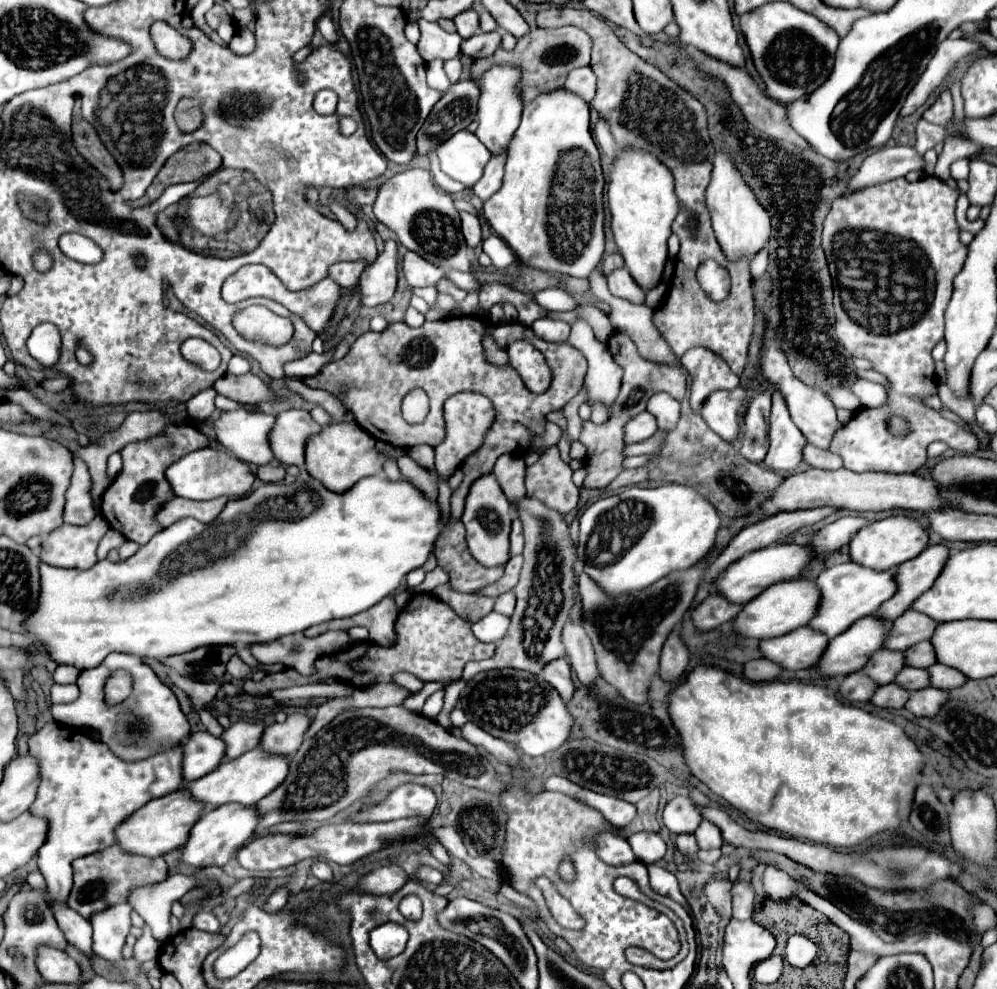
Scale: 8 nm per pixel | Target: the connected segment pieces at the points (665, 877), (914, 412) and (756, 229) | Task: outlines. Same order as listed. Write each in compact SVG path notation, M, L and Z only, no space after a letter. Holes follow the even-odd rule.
M648 865L648 875L650 875L650 887L658 895L666 895L666 897L674 899L676 903L680 903L684 909L688 909L688 903L678 889L678 881L676 881L674 873L670 873L670 871L666 871L664 867L658 867L658 865Z
M898 177L858 193L838 197L824 221L822 247L828 255L828 267L834 283L834 329L838 329L838 341L852 357L872 361L874 371L886 375L892 385L884 407L856 411L852 421L838 429L832 439L830 451L840 455L844 459L844 467L850 471L916 471L926 463L926 447L932 441L944 441L952 449L966 453L974 453L978 449L978 439L972 433L954 431L952 421L940 417L938 411L920 401L922 397L936 393L934 361L930 353L934 345L942 341L944 311L952 295L952 281L960 273L968 255L968 247L958 239L958 225L954 219L956 197L958 193L936 177L922 177L914 183L906 181L906 177ZM892 415L904 415L908 425L912 425L912 431L908 431L908 435L892 435L892 431L888 431L888 419Z
M716 149L712 179L706 191L706 207L712 215L712 227L718 237L718 243L722 245L724 253L730 259L738 259L742 255L752 257L768 243L770 235L768 211L764 211L756 195L752 195L752 189L748 187L748 183L744 183L744 177L736 171L736 163L732 163L732 155L728 155L728 151Z

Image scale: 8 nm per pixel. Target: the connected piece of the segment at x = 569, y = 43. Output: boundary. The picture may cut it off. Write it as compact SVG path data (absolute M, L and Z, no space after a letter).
M578 27L534 29L528 35L520 37L514 51L498 49L488 59L476 59L472 65L472 79L478 79L482 75L482 71L492 67L492 63L518 63L522 67L522 81L520 81L522 99L524 99L524 103L530 103L536 95L562 87L566 75L572 69L588 65L590 63L590 51L592 51L592 37L586 31L580 31Z

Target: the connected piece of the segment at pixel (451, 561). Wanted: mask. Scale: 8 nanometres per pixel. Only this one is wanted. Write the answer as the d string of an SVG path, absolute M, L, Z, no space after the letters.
M450 521L434 547L438 565L450 573L450 585L462 593L474 593L480 587L486 587L502 577L502 567L480 567L472 559L466 541L464 525L460 521Z

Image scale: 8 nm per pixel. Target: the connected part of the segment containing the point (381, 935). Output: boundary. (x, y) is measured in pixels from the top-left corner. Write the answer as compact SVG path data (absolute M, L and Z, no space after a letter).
M388 921L370 931L370 947L374 949L378 959L392 959L400 955L406 947L408 931L404 925Z

